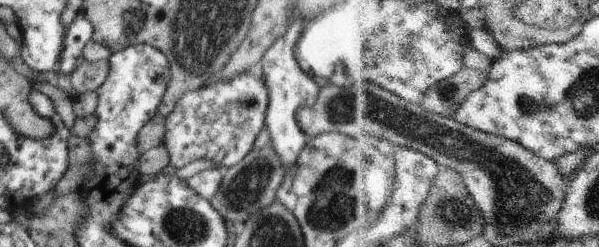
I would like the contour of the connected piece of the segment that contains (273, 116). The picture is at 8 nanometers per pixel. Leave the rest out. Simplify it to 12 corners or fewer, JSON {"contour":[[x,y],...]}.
{"contour":[[301,18],[263,54],[269,92],[264,117],[271,148],[292,173],[309,140],[295,112],[319,86],[295,48]]}

